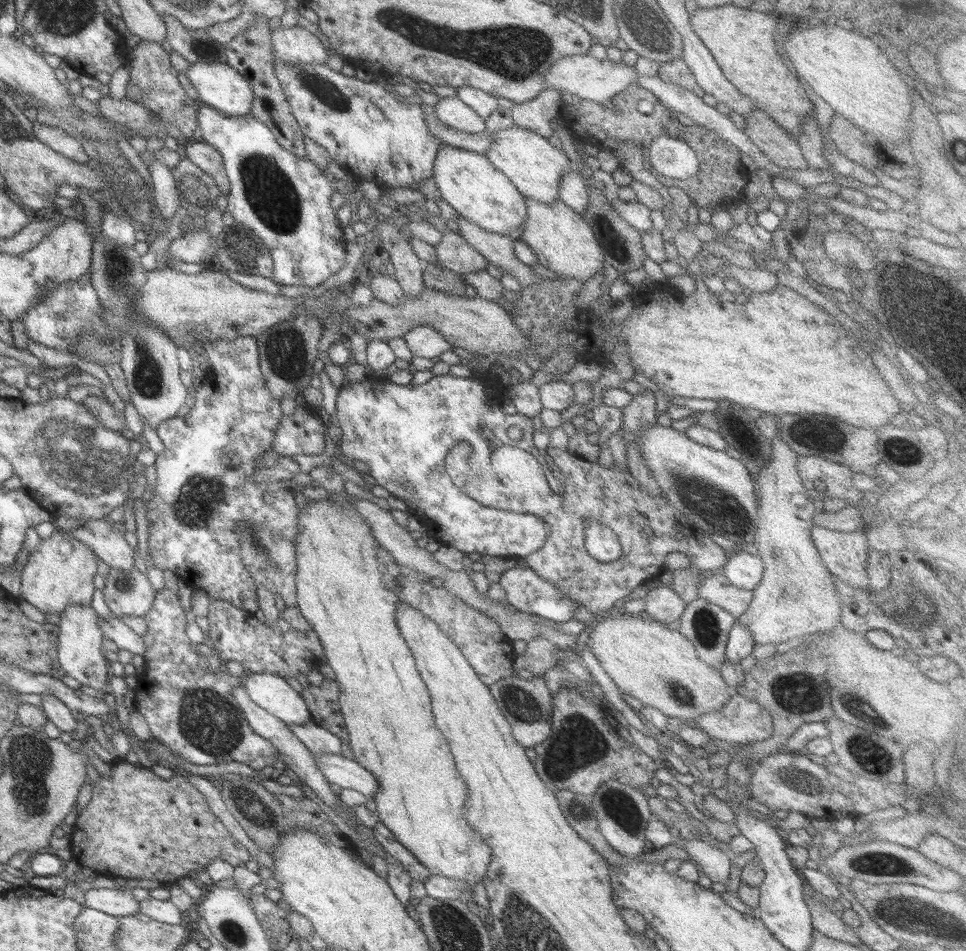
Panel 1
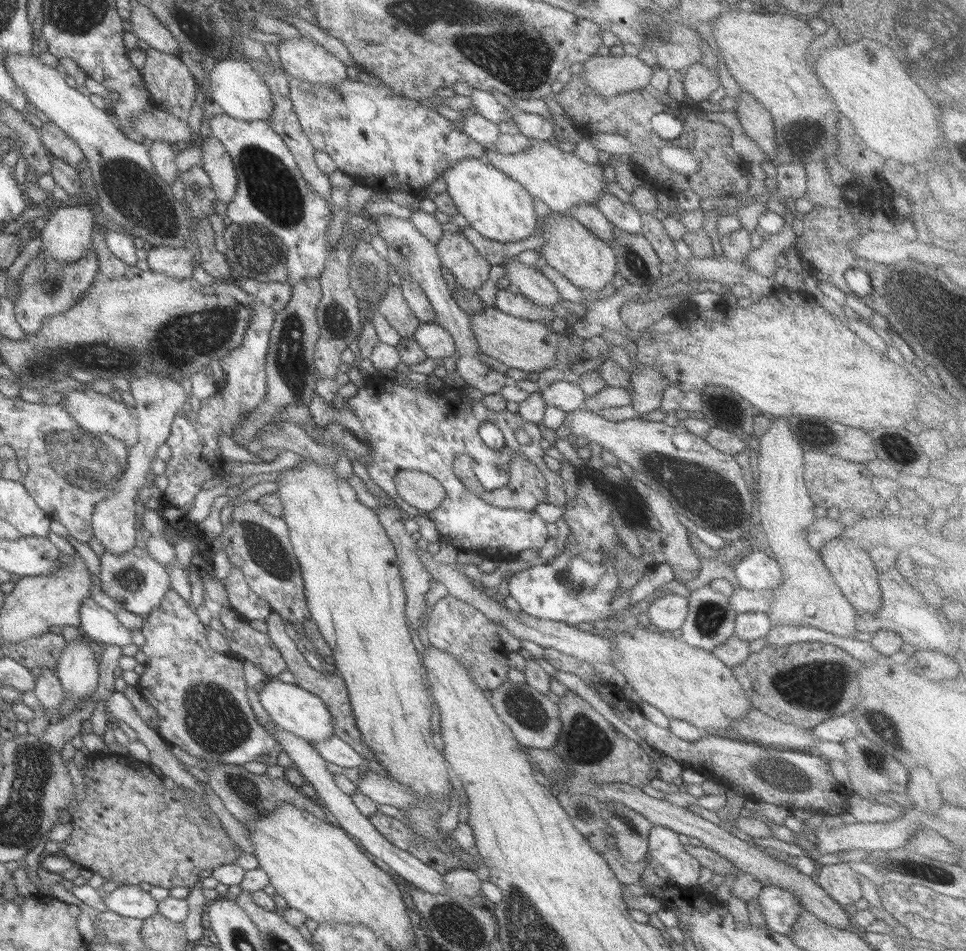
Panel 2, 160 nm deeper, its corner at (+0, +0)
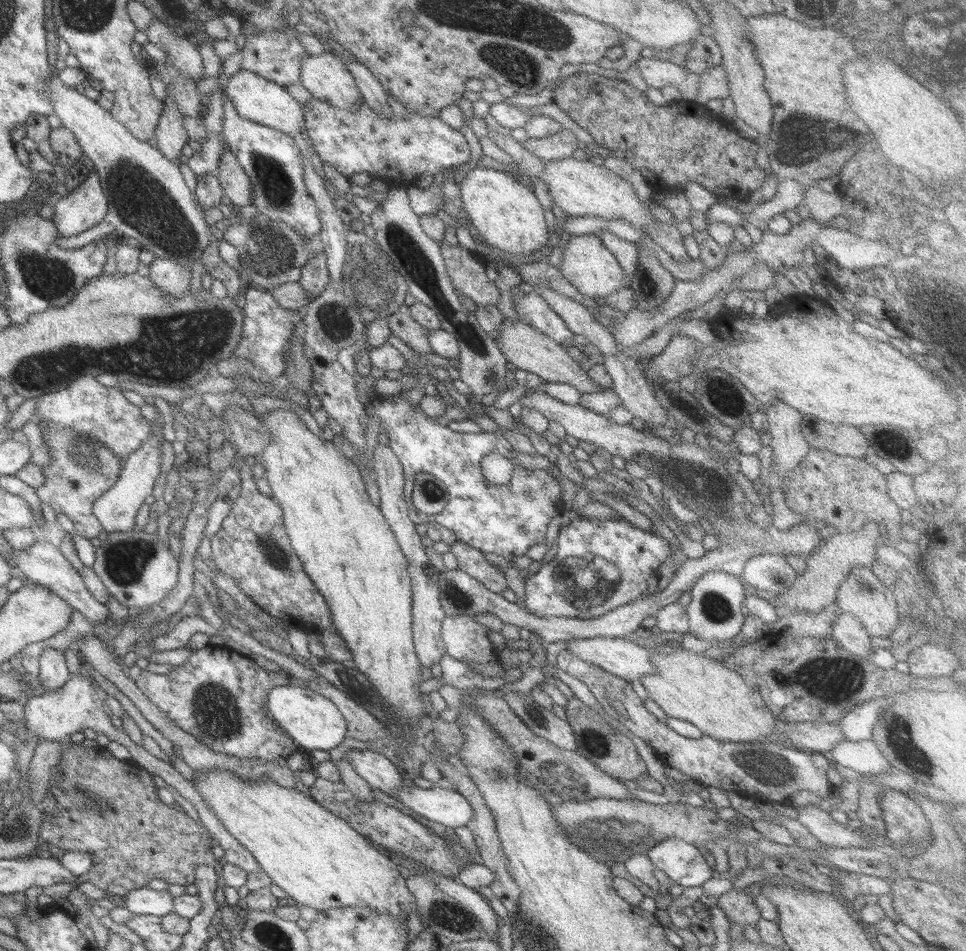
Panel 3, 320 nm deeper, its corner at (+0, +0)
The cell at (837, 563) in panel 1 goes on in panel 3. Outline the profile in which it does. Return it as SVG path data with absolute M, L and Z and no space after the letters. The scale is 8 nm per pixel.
M857 567L847 573L845 581L837 589L834 603L840 612L855 617L871 638L889 638L892 630L900 622L893 592L875 578L869 567Z

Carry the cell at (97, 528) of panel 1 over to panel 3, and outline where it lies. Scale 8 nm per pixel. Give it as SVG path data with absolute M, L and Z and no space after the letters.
M153 434L148 436L135 452L128 454L120 468L120 474L103 495L100 495L93 504L92 514L99 522L101 530L108 534L127 532L135 526L134 518L140 506L144 504L145 497L151 494L155 478L160 474L160 443Z

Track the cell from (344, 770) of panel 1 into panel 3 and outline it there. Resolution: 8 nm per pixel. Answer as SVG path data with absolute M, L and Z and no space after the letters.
M407 783L391 797L429 822L453 829L466 826L474 813L467 800L451 789L434 787L423 790Z

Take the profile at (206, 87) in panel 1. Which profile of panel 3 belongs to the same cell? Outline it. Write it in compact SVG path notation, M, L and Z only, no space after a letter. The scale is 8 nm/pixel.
M247 71L235 72L223 81L224 98L233 104L233 110L245 120L256 122L258 125L269 127L290 136L299 133L304 127L303 108L285 88L271 83L261 76Z

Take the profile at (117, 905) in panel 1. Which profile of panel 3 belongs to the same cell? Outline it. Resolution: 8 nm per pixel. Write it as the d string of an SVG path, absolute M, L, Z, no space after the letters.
M145 886L137 890L130 890L125 896L121 896L125 903L123 906L135 915L153 915L161 917L172 912L173 897L165 890L157 891Z

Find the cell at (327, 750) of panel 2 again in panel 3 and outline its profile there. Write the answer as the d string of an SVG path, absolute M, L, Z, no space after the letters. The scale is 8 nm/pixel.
M347 750L341 759L345 759L350 767L358 774L359 778L365 780L370 789L377 789L381 794L392 796L397 789L407 783L402 781L398 768L383 754L374 750Z

